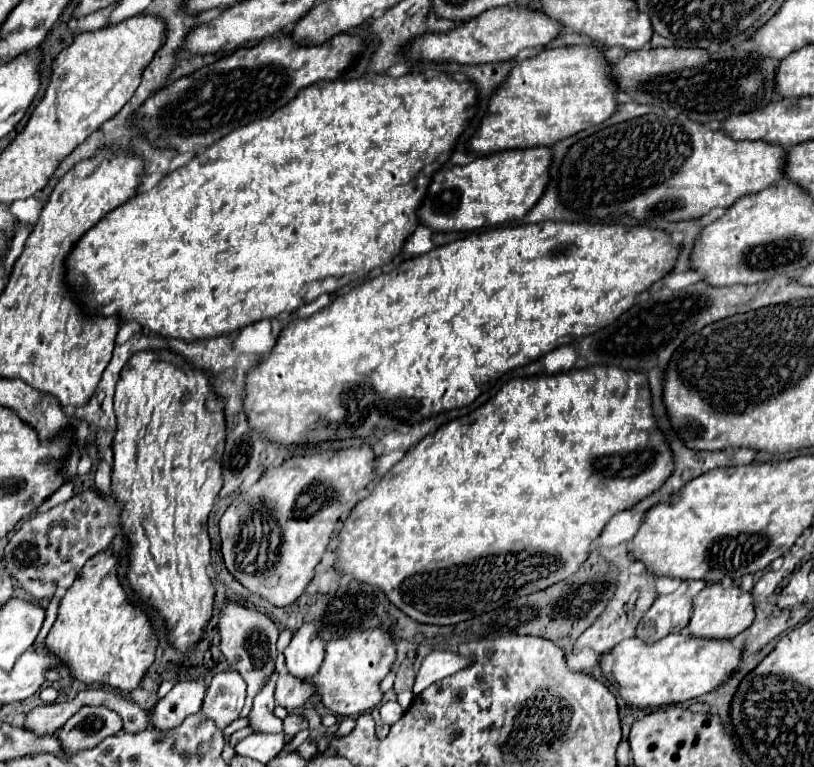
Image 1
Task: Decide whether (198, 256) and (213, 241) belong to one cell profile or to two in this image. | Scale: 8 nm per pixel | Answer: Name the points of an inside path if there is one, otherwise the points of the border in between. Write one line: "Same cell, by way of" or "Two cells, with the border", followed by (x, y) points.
Same cell, by way of (209, 250)

